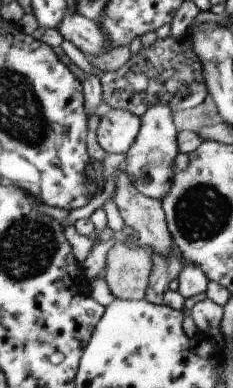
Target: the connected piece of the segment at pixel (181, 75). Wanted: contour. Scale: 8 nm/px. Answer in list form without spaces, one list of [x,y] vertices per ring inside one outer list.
[[[191,30],[180,37],[167,36],[158,39],[151,47],[143,47],[139,53],[116,71],[101,74],[104,89],[104,101],[112,109],[123,109],[143,117],[153,105],[168,105],[173,113],[187,111],[206,104],[210,96],[203,75],[203,63],[193,49]]]

